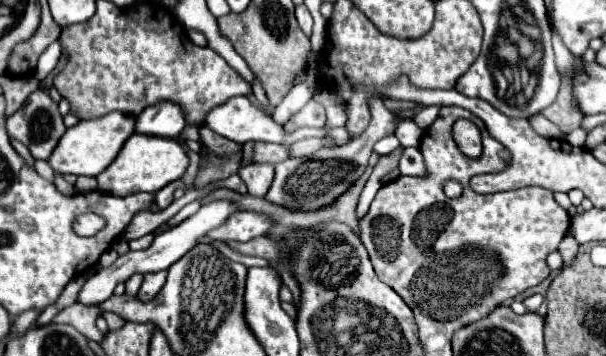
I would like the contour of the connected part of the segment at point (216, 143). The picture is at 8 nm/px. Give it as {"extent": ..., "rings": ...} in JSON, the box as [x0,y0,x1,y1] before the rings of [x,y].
{"extent":[198,124,242,156],"rings":[[[202,124],[198,130],[200,130],[200,140],[202,140],[202,144],[204,144],[208,150],[212,150],[216,156],[228,156],[228,154],[238,154],[238,152],[242,152],[242,144],[232,142],[232,140],[226,140],[224,136],[214,134],[210,128],[206,128],[206,124]]]}

